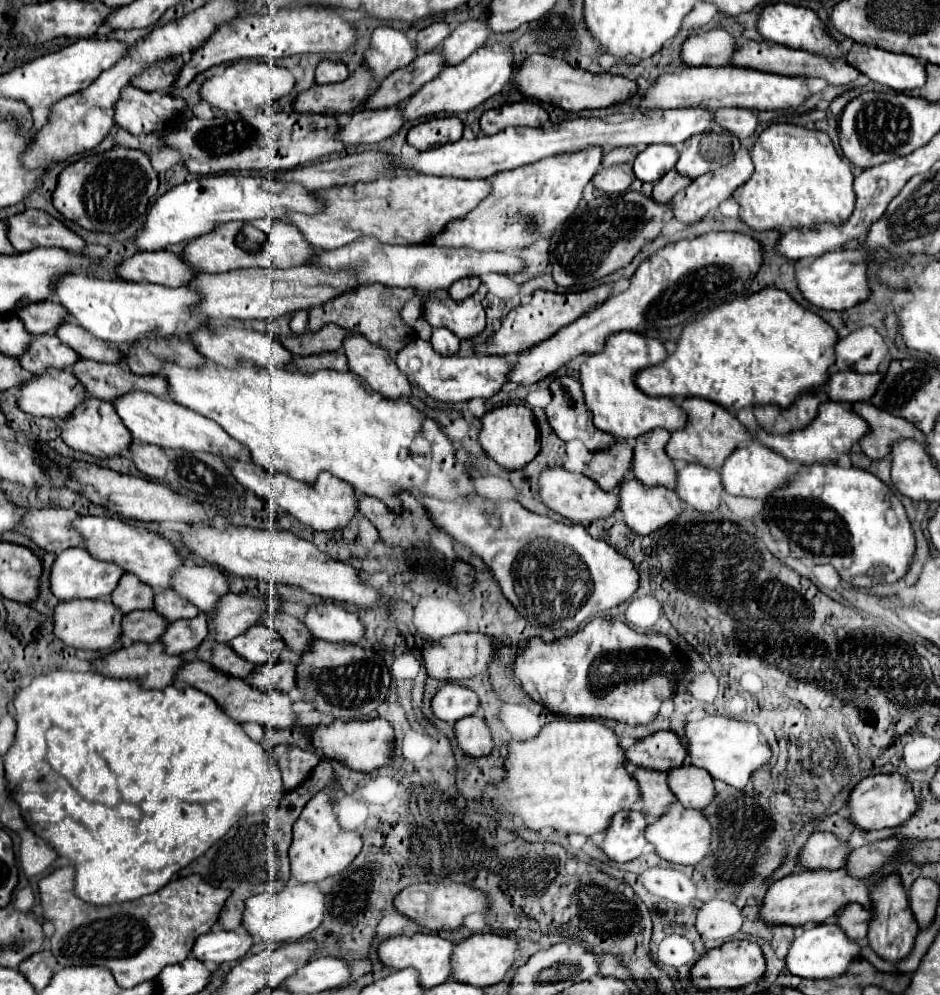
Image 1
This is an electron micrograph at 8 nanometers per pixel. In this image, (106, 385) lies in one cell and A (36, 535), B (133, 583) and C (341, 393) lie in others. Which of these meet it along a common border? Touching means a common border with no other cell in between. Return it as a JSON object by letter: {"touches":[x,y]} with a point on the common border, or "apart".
{"A":"apart","B":"apart","C":{"touches":[168,384]}}

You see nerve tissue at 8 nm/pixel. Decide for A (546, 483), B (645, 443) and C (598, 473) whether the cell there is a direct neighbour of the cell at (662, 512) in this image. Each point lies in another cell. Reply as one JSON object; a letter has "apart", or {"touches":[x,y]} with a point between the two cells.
{"A":{"touches":[619,500]},"B":{"touches":[651,485]},"C":{"touches":[622,481]}}

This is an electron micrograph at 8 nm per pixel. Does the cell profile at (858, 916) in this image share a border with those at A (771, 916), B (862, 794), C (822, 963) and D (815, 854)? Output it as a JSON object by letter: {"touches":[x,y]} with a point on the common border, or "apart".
{"A":{"touches":[847,904]},"B":"apart","C":{"touches":[843,932]},"D":"apart"}

